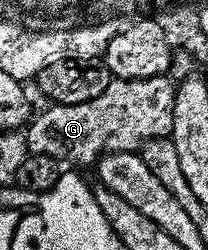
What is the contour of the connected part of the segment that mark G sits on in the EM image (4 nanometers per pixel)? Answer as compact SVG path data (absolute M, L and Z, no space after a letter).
M165 75L146 79L110 78L107 89L99 97L91 97L91 101L79 101L79 105L54 103L46 106L46 111L38 115L36 112L23 134L31 155L46 155L69 165L93 165L103 153L137 151L150 139L172 136L174 101L174 80Z

